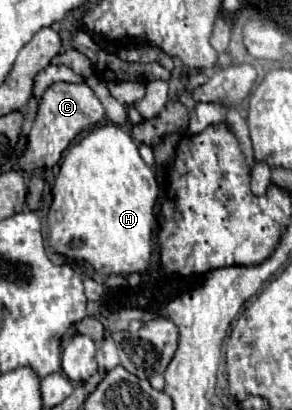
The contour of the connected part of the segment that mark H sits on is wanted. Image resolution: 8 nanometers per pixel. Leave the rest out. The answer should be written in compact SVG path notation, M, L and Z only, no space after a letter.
M116 124L98 126L64 156L52 186L48 242L58 254L86 260L102 276L144 272L152 252L156 196L156 176L144 164L132 136Z

